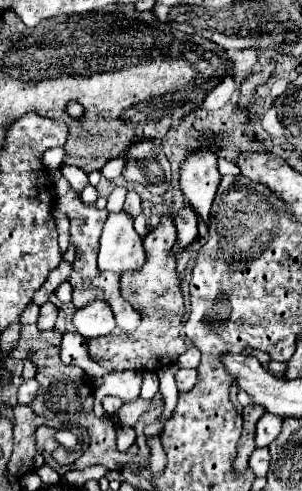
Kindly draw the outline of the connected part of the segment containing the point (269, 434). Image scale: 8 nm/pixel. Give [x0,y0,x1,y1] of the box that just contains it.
[255,412,283,446]

